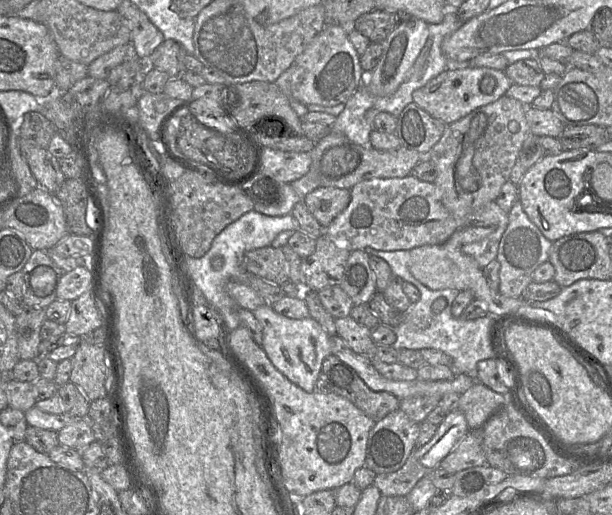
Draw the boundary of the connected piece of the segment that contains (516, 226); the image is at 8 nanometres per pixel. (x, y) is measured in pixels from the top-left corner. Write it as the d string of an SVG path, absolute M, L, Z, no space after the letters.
M519 199L508 213L508 224L500 240L496 260L500 264L499 292L511 298L520 298L532 282L534 270L548 261L549 251L553 242L540 232L538 227L528 218Z

